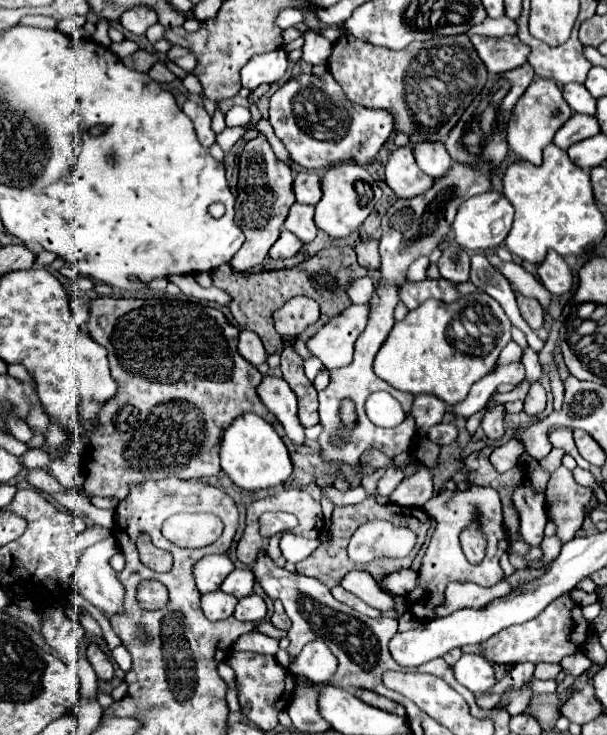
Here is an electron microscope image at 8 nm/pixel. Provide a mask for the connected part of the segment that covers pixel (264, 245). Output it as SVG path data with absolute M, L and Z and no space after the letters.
M258 134L254 140L246 142L240 154L240 176L238 176L238 198L236 198L236 224L242 228L246 242L232 258L234 270L246 272L254 266L260 266L262 260L268 256L270 246L280 236L290 206L296 202L292 192L292 180L294 180L292 170L276 158L264 134Z

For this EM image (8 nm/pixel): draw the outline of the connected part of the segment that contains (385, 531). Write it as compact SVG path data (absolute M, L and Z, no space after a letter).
M372 520L360 526L348 544L348 556L356 564L370 564L376 558L404 558L416 546L416 534L410 528L398 528L384 520Z

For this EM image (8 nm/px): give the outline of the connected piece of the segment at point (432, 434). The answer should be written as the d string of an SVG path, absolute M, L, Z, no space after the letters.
M436 424L428 430L428 438L440 446L452 444L458 438L458 428L454 424Z

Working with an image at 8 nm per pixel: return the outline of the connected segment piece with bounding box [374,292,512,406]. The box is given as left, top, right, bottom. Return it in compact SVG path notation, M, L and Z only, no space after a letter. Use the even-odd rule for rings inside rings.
M484 292L476 294L476 298L466 296L454 304L442 304L440 300L426 300L416 310L410 310L404 320L394 324L392 332L388 334L386 342L382 344L382 348L374 360L374 372L378 378L388 382L396 390L410 392L414 396L432 394L432 396L438 396L440 400L444 400L448 406L454 406L468 396L468 390L476 380L486 376L496 366L500 350L512 340L510 328L512 328L512 324L508 320L508 316L504 314L502 306ZM472 304L486 306L486 308L490 308L490 312L494 316L500 316L500 336L496 338L496 348L486 356L462 354L446 340L446 328L450 326L452 318L460 310L464 310L466 306L472 306Z

